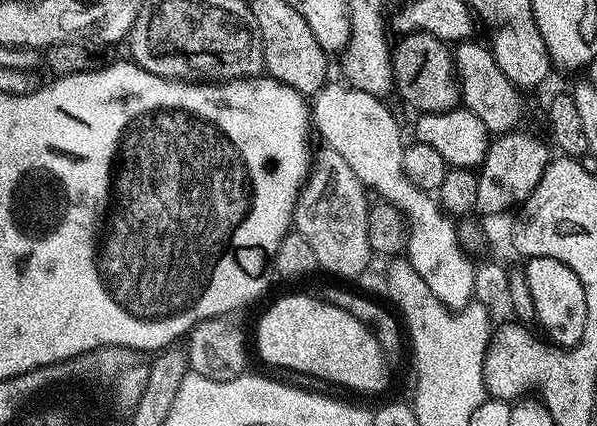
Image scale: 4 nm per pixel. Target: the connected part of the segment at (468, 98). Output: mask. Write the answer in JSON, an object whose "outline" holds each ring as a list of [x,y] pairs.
{"outline":[[[476,40],[460,42],[455,49],[457,63],[457,79],[461,82],[461,99],[464,108],[469,109],[489,128],[490,134],[500,135],[516,130],[525,113],[525,105],[521,102],[522,90],[512,85],[499,71],[499,63],[495,63],[492,48],[476,45]]]}

